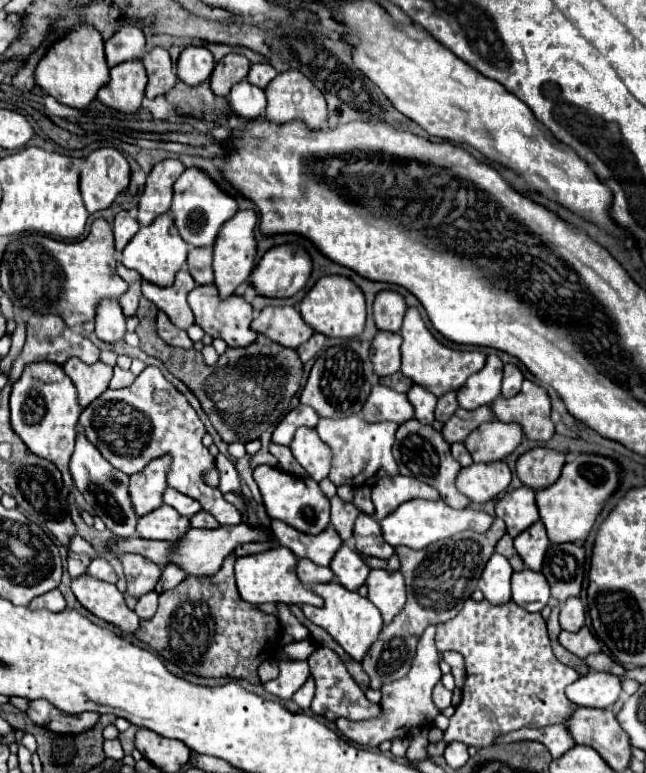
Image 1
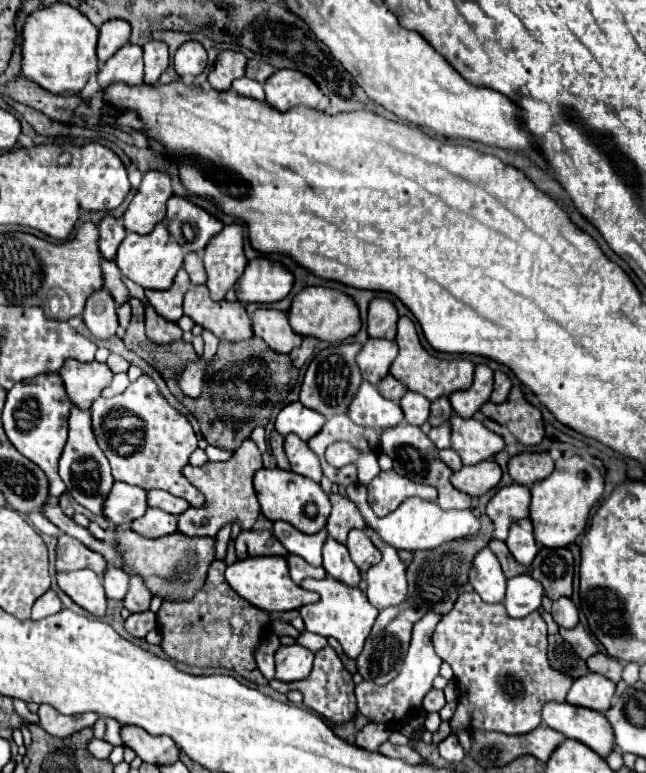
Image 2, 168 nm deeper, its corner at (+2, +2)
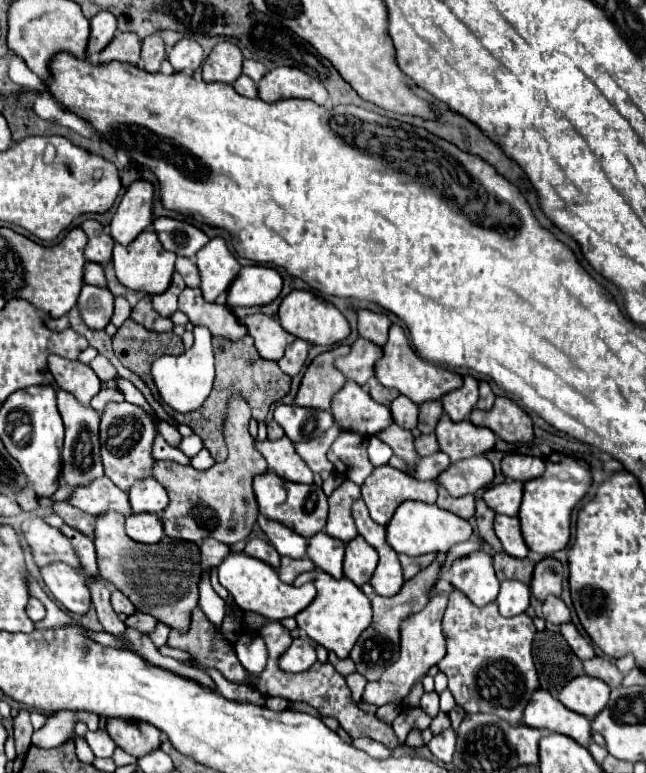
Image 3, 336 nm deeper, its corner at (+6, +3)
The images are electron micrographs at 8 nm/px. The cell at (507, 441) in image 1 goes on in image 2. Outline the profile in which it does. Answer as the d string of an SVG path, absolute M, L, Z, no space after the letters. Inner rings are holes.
M450 417L452 427L452 449L460 455L464 465L476 465L484 459L492 459L504 449L504 439L494 431L486 429L478 419Z

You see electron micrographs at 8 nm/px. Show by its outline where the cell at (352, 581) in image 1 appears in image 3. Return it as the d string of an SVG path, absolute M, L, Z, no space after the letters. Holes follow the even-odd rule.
M318 532L308 540L308 558L316 564L316 568L328 572L334 578L342 578L342 562L344 562L344 542L328 536L326 532Z

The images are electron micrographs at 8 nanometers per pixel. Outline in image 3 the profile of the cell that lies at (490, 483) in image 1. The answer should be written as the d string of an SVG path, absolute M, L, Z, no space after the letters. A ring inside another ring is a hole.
M474 456L468 460L460 460L450 464L440 476L442 486L452 496L466 496L476 494L480 488L486 488L494 480L494 468L486 456Z

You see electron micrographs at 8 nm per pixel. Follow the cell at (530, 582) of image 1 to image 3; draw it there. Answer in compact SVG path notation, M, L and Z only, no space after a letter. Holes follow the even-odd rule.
M504 580L500 586L496 604L500 608L500 614L506 618L526 612L526 608L530 606L530 588L524 582Z

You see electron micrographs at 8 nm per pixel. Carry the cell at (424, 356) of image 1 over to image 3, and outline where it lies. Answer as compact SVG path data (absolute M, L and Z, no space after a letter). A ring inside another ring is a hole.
M394 324L390 328L390 338L384 346L384 356L376 362L374 370L376 370L376 378L380 380L380 384L384 384L388 388L396 388L400 394L408 396L416 404L422 404L422 402L428 402L428 400L440 400L440 396L444 396L444 394L462 386L462 376L460 374L422 360L412 350L412 346L406 338L406 332L398 324Z

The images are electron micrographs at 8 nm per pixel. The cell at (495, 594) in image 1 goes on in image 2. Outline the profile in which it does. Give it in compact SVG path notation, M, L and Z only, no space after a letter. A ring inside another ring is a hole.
M484 547L474 563L472 563L472 571L468 573L470 585L474 587L474 591L482 597L482 601L486 603L500 603L504 599L506 593L506 577L500 571L500 563L496 559L496 555L492 555L492 551L488 547Z

